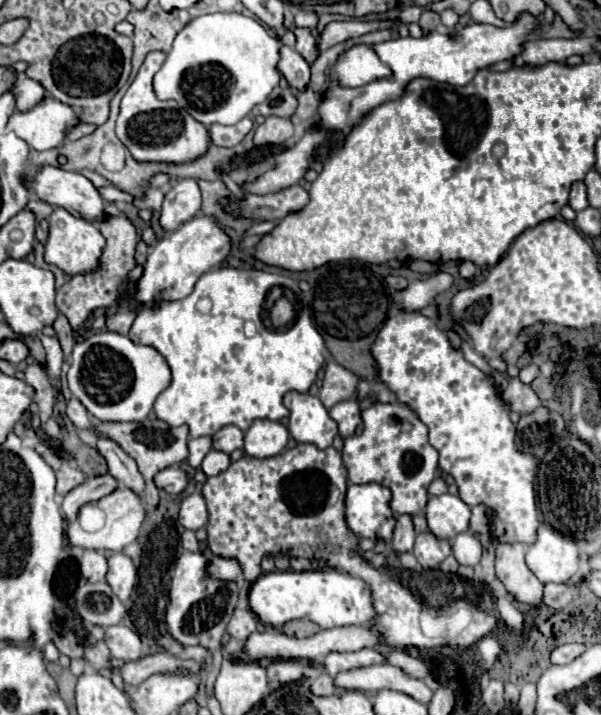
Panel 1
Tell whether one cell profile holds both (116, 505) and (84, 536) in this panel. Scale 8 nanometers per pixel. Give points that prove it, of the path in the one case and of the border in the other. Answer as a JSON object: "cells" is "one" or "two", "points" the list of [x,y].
{"cells":"one","points":[[104,531],[89,537]]}

